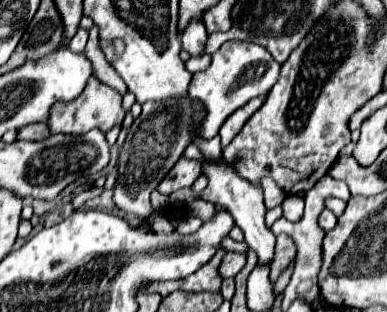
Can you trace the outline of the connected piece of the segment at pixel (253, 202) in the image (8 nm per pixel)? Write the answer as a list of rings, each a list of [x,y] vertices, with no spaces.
[[[197,100],[197,108],[193,108],[193,116],[191,116],[191,124],[189,124],[189,134],[191,134],[191,142],[197,142],[197,148],[203,154],[203,174],[209,178],[209,186],[203,192],[203,200],[213,202],[225,210],[231,212],[231,216],[235,218],[237,226],[243,230],[245,234],[245,242],[251,250],[257,252],[259,256],[259,264],[269,264],[274,258],[275,252],[275,236],[273,232],[265,226],[265,206],[263,206],[263,194],[261,188],[245,182],[241,176],[237,176],[237,172],[223,160],[223,152],[221,152],[221,142],[219,136],[215,136],[213,140],[205,140],[199,134],[199,124],[201,120],[205,120],[205,106]]]

